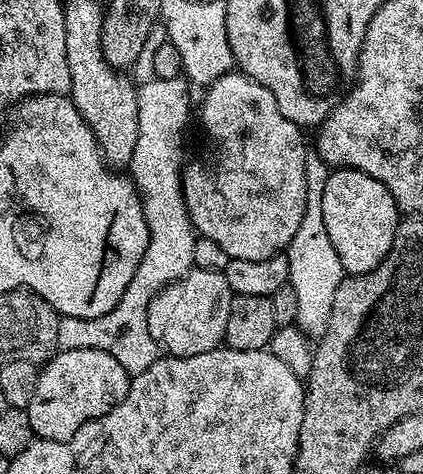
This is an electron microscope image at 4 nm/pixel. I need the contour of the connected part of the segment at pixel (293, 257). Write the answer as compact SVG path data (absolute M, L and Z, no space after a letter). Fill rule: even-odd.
M315 150L306 151L305 173L307 174L307 206L303 210L303 222L291 238L287 255L289 258L289 283L299 301L296 327L309 338L319 338L327 330L331 318L331 306L335 306L335 290L339 290L343 279L339 254L327 238L327 225L323 223L323 186L331 169Z

